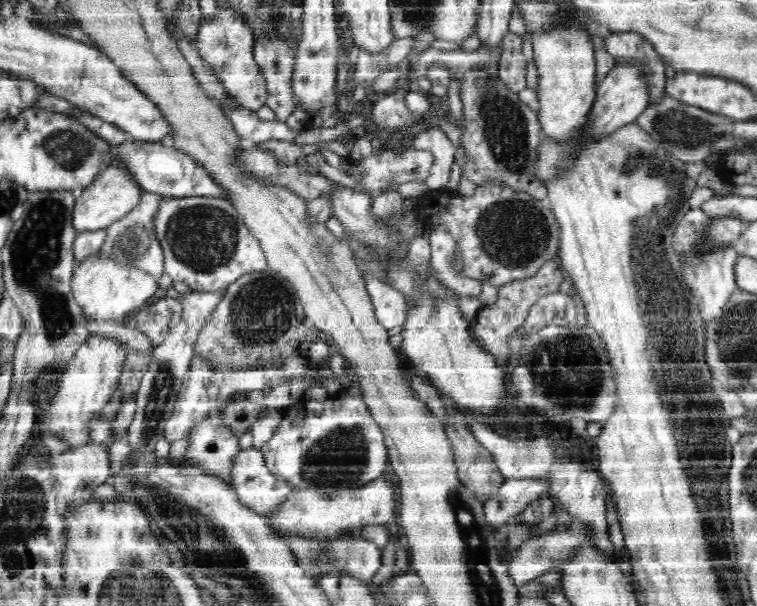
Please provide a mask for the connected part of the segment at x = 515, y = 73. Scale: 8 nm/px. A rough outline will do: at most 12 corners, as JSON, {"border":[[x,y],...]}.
{"border":[[502,40],[498,63],[502,82],[513,92],[527,88],[525,44]]}

